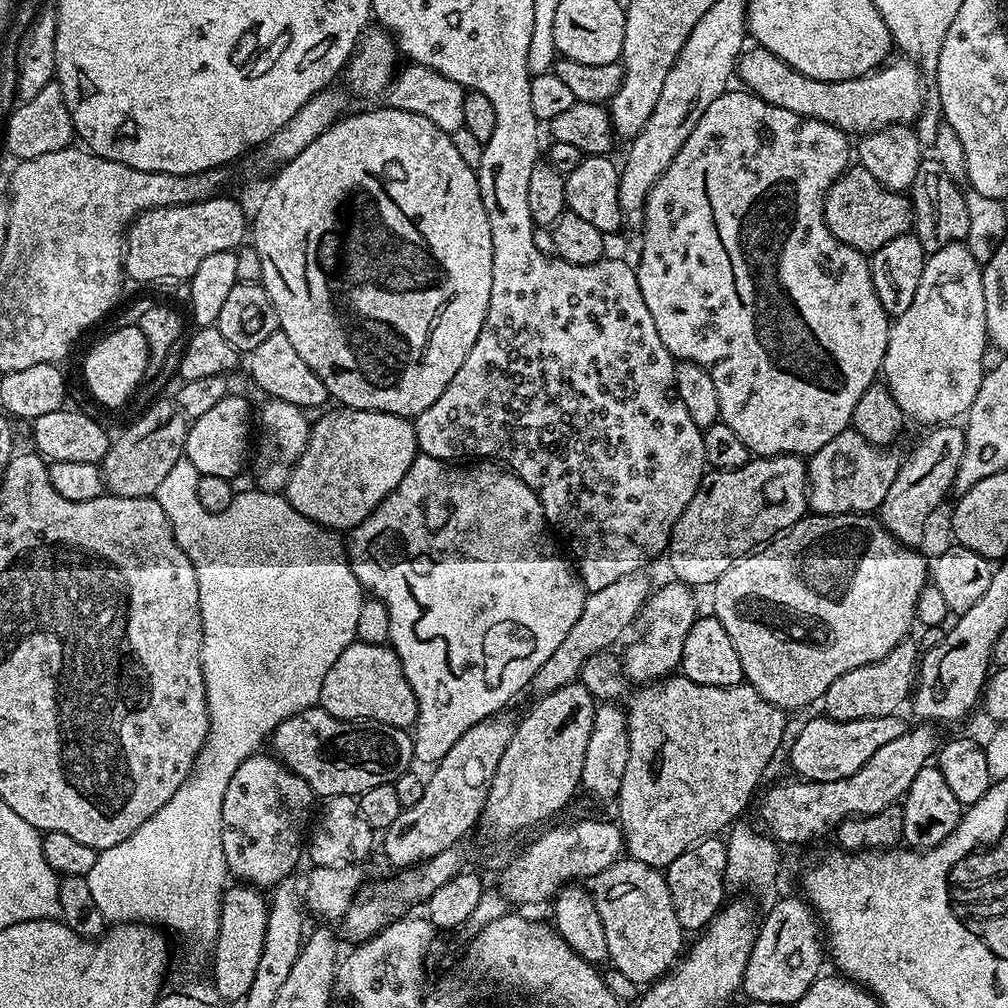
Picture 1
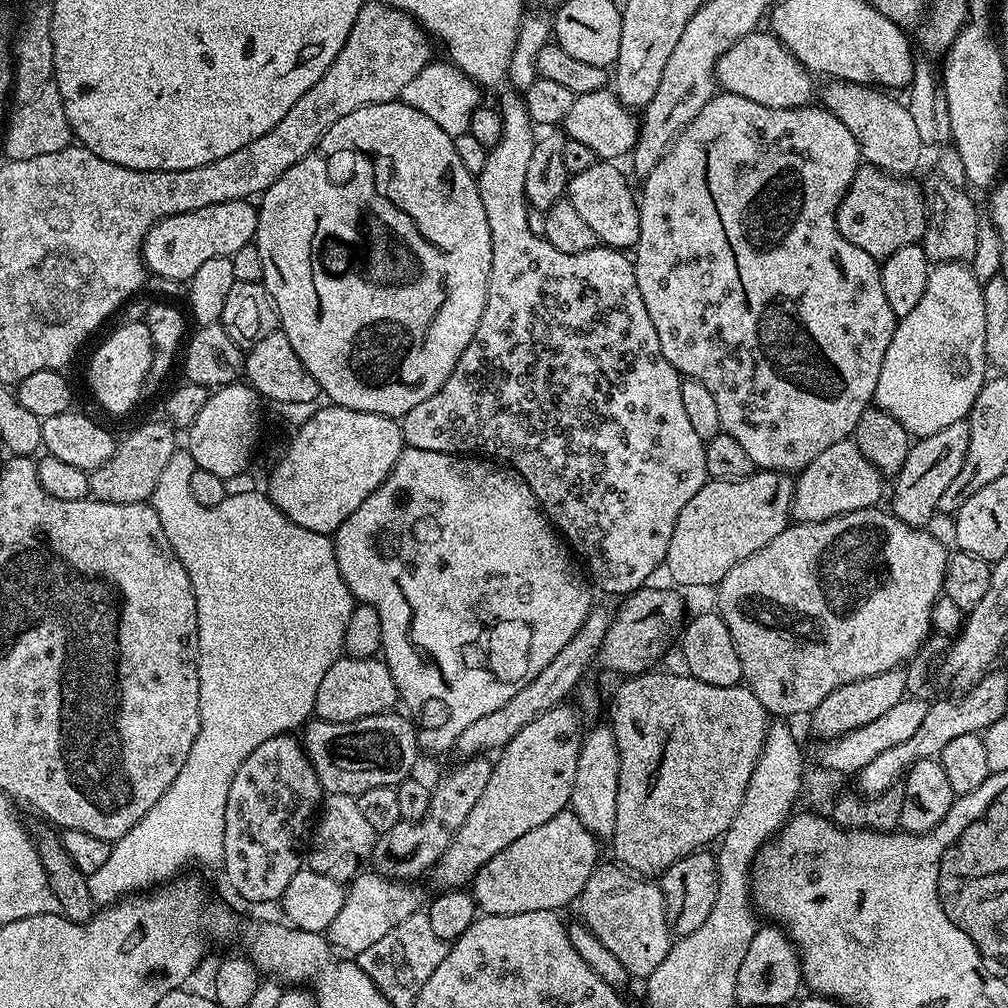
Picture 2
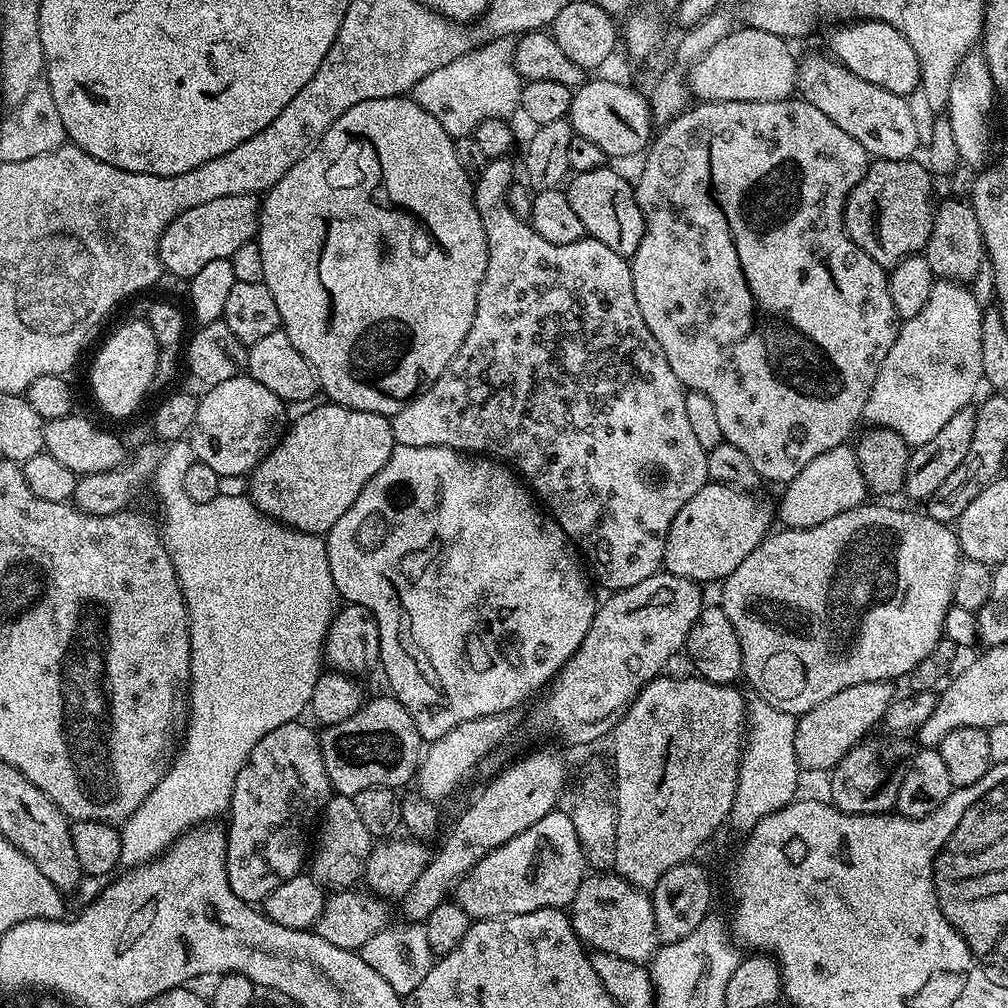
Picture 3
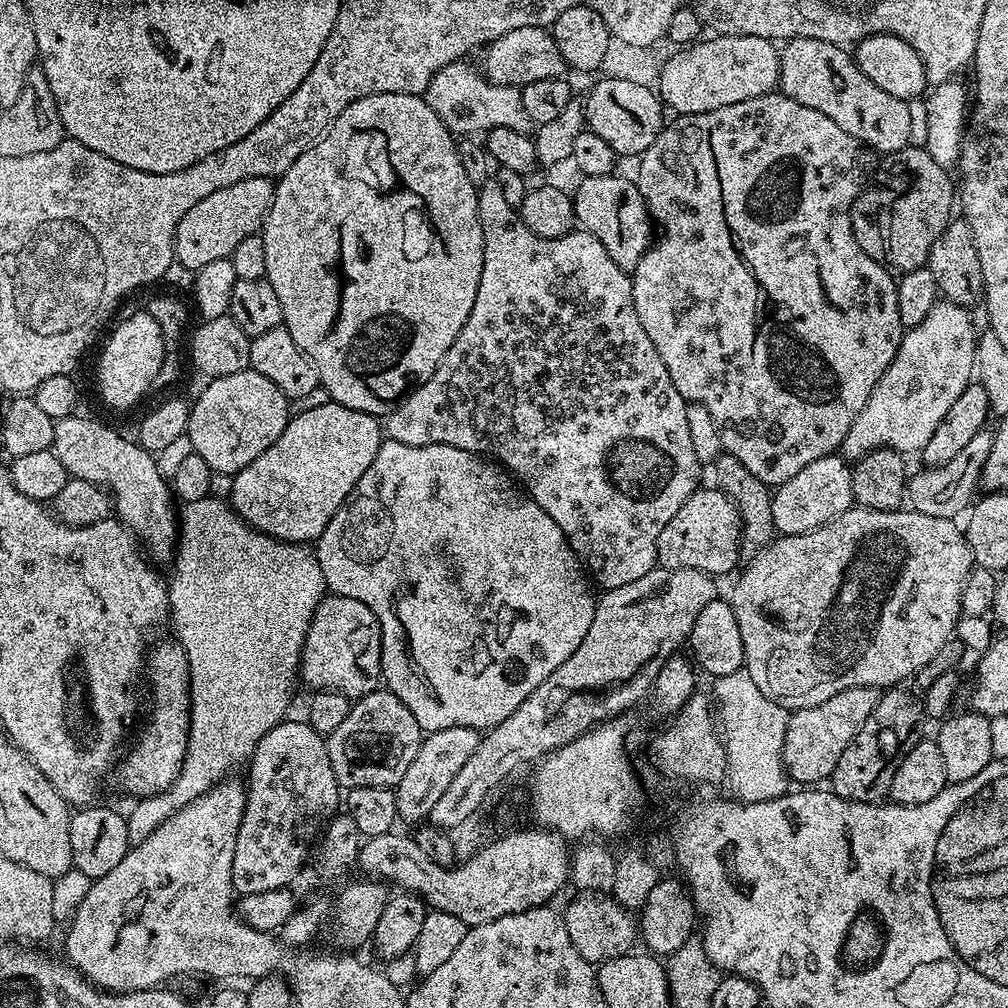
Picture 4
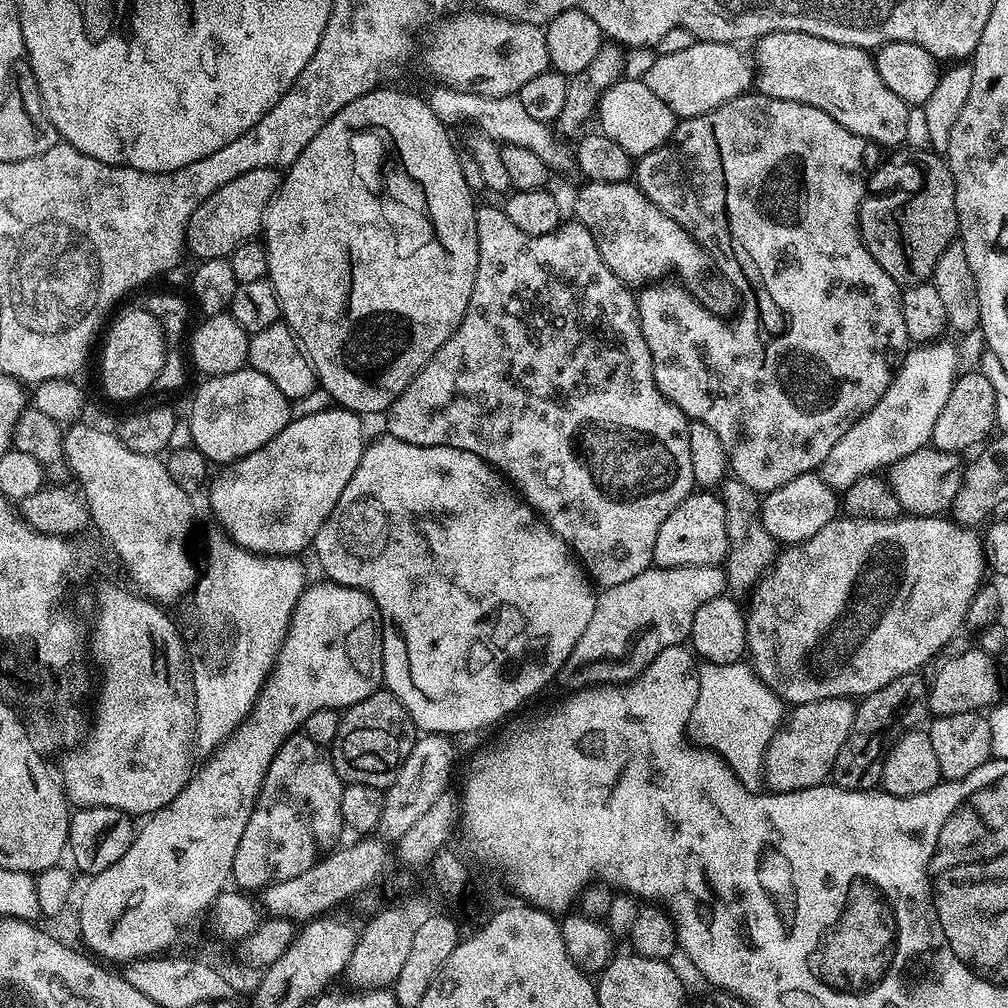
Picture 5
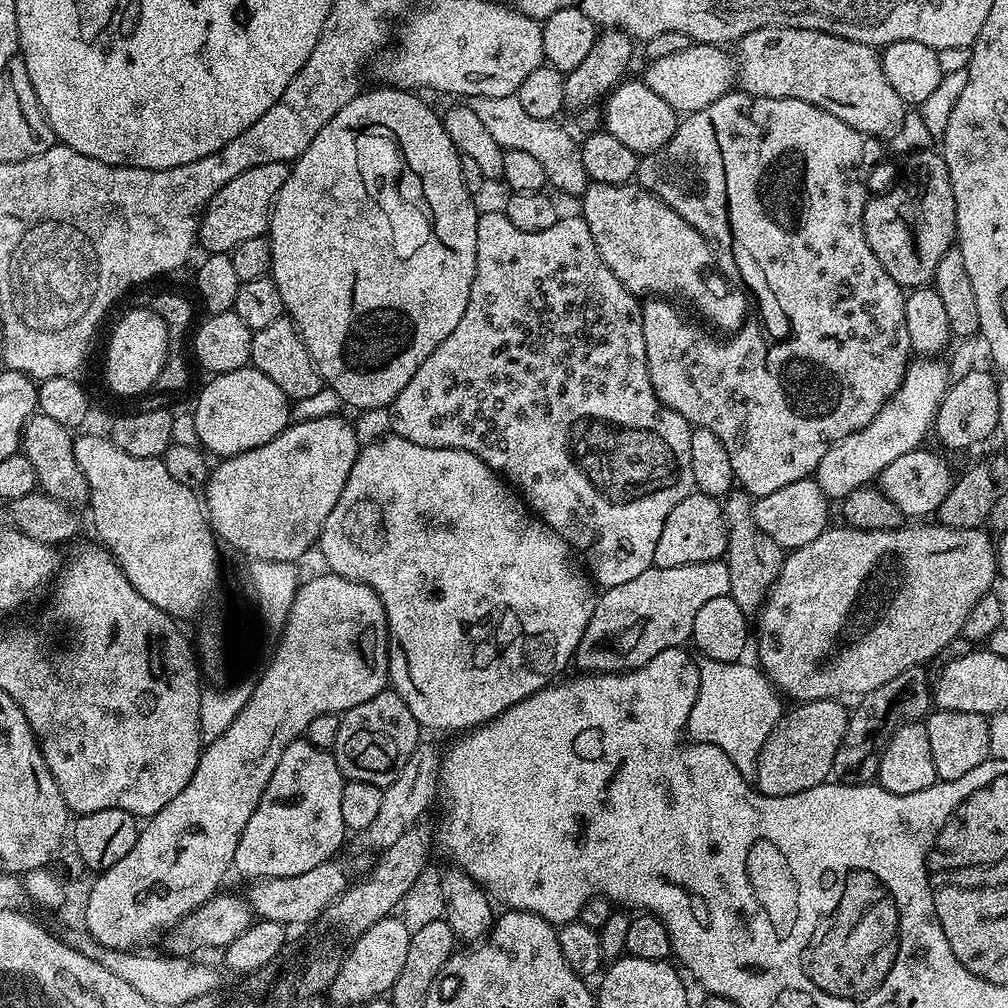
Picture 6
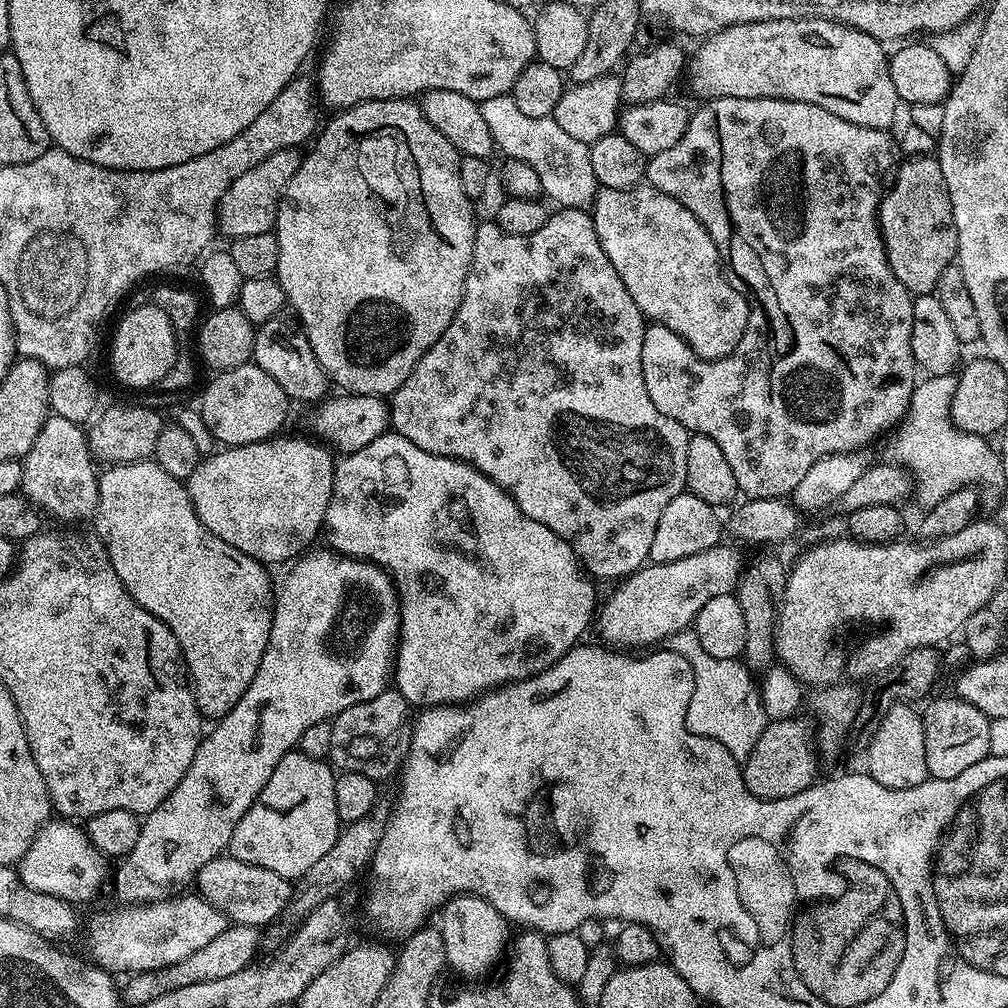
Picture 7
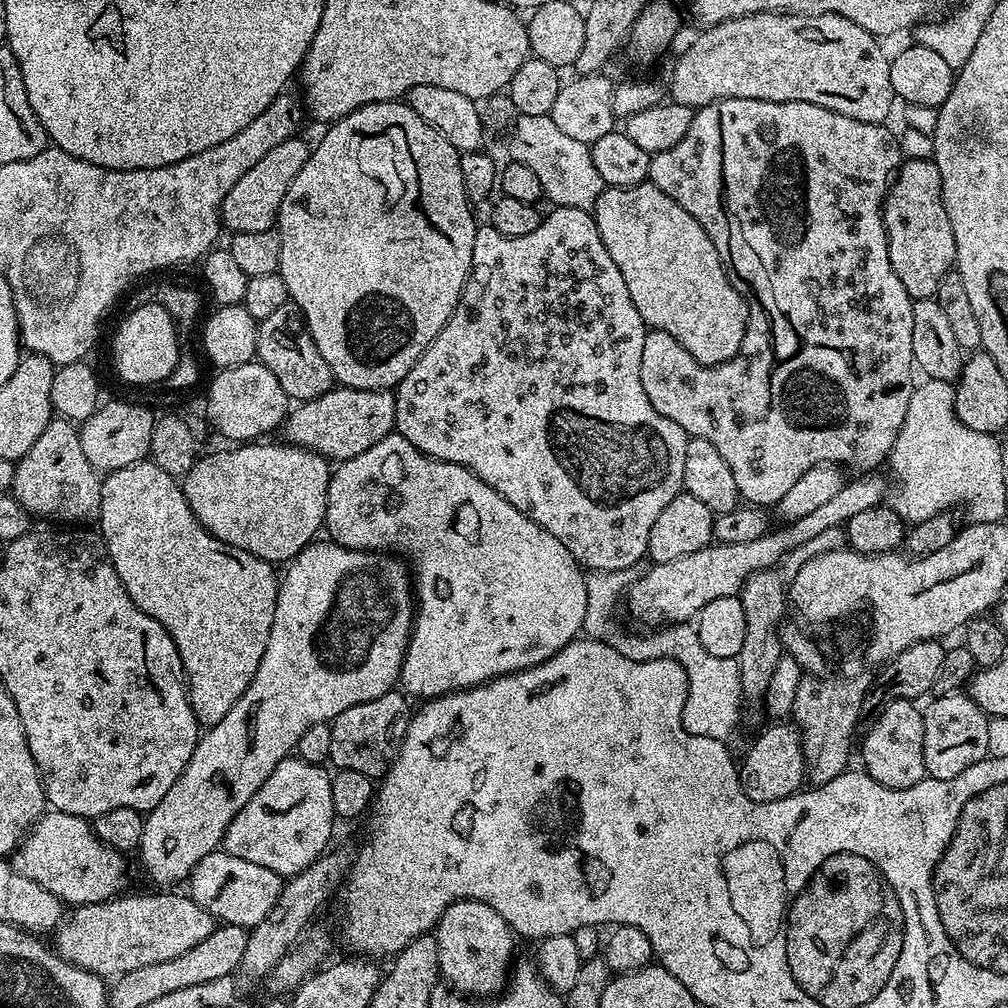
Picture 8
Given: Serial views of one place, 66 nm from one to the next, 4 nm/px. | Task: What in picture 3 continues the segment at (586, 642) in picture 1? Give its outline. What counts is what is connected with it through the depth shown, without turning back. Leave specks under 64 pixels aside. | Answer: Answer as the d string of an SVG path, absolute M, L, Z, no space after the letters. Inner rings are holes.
M513 710L511 712L499 712L482 718L474 718L470 722L462 722L454 726L442 738L431 741L427 745L417 768L414 777L415 787L426 799L435 802L442 802L446 799L468 775L477 769L480 761L489 755L496 747L507 738L508 732L516 728L516 723L520 720L521 713Z

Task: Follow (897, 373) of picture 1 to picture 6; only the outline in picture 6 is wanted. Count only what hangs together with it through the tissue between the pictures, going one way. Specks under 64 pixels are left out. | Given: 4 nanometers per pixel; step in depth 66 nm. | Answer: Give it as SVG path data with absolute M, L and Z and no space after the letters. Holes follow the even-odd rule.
M916 358L909 363L908 369L906 370L906 374L904 375L904 381L902 382L902 386L898 386L898 390L890 397L890 399L884 403L882 406L882 410L880 413L873 418L866 427L862 430L858 430L854 434L850 434L846 438L842 438L837 442L837 444L833 444L830 450L826 450L826 454L824 457L818 462L818 466L816 467L816 471L814 473L814 479L816 484L823 490L824 495L828 497L829 501L832 502L840 502L843 501L845 496L848 496L854 490L858 490L859 488L871 485L873 481L879 477L879 474L882 470L886 470L886 466L890 466L890 462L894 462L894 458L902 458L902 454L910 454L914 449L921 447L925 443L924 435L929 435L930 429L933 427L934 421L936 419L936 411L940 409L940 400L944 397L944 393L948 391L948 385L950 383L948 372L946 369L940 365L941 361L936 358Z

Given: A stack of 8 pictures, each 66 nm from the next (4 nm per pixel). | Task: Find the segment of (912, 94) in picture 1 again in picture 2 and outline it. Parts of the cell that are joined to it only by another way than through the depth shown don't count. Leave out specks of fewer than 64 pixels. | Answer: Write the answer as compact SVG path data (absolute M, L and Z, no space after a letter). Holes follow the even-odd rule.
M757 30L738 38L738 42L734 42L734 46L730 46L716 63L716 83L723 91L750 98L750 102L758 102L761 106L809 107L814 100L812 80L813 73L804 68L802 62L790 54L788 47L768 30Z

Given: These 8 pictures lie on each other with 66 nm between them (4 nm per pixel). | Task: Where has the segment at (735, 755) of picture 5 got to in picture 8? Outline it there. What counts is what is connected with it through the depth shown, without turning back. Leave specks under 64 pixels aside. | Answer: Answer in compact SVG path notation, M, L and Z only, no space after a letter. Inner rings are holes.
M631 571L592 572L587 577L587 606L583 635L601 640L602 643L618 650L618 654L631 660L673 659L678 661L688 672L688 694L683 706L683 728L696 737L729 741L740 720L740 708L742 702L744 703L739 661L714 657L714 654L707 653L695 627L688 622L649 631L652 632L649 636L631 636L628 632L620 632L619 626L612 624L612 615L616 612L616 603L619 600L621 603L633 579Z

